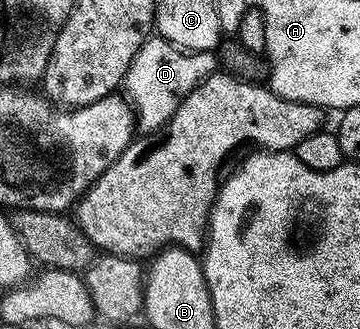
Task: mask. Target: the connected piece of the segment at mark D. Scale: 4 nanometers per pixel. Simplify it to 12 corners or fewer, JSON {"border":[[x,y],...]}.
{"border":[[149,37],[123,83],[138,129],[160,131],[219,68],[214,51]]}

